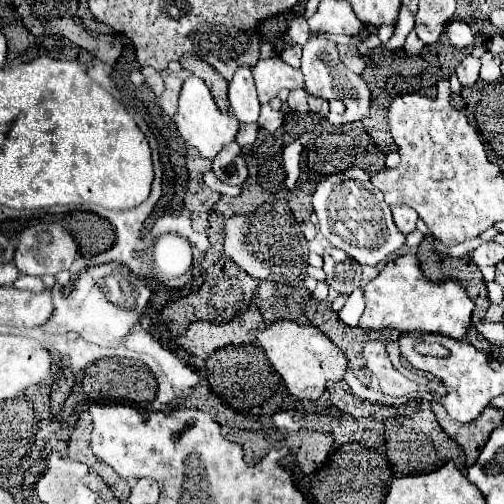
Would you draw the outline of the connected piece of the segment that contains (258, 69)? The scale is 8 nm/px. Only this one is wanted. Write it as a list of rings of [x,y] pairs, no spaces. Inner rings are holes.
[[[279,57],[261,59],[255,67],[251,67],[259,101],[269,103],[281,89],[295,89],[303,87],[303,75],[299,69],[283,63]]]

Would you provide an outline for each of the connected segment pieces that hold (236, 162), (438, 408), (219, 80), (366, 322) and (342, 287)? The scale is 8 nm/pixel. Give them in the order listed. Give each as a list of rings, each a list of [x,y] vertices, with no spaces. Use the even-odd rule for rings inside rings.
[[[229,143],[217,153],[213,159],[213,173],[229,185],[243,185],[247,179],[247,163],[241,157],[241,147],[237,143]]]
[[[431,401],[431,407],[433,407],[433,413],[435,413],[441,429],[443,429],[453,441],[457,441],[457,443],[461,445],[461,449],[465,451],[467,465],[473,465],[473,463],[477,461],[477,457],[479,457],[483,445],[487,443],[489,435],[493,433],[493,429],[497,429],[497,427],[503,425],[503,411],[501,411],[501,409],[495,409],[495,407],[491,407],[491,405],[485,407],[483,413],[481,413],[475,421],[471,421],[471,423],[467,423],[467,425],[453,421],[453,419],[445,413],[445,409],[443,409],[441,403]]]
[[[183,55],[181,61],[183,69],[187,69],[191,75],[197,75],[205,81],[205,85],[213,87],[213,99],[217,103],[217,107],[227,113],[229,111],[229,101],[227,101],[227,89],[225,89],[225,79],[203,59],[195,57],[195,55]]]
[[[413,253],[401,255],[389,261],[381,273],[365,285],[367,307],[359,319],[361,329],[397,329],[401,335],[411,331],[441,333],[451,339],[463,339],[471,329],[473,301],[467,297],[465,289],[457,281],[447,281],[443,285],[429,283]]]
[[[329,247],[323,253],[323,271],[331,289],[351,295],[361,283],[361,267],[357,261],[347,257],[341,249]]]

